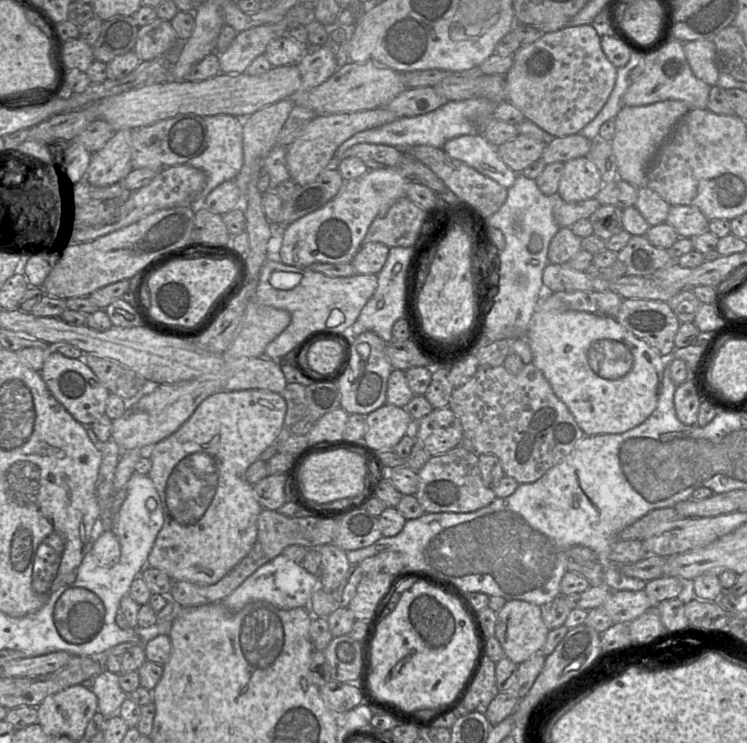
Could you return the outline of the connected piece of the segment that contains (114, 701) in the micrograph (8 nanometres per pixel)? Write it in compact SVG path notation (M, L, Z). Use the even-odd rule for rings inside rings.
M104 669L95 678L92 692L98 699L98 712L106 718L118 715L118 711L128 697L119 685L119 674Z

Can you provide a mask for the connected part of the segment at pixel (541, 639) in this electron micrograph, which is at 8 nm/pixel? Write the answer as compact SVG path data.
M507 601L497 612L497 623L494 637L499 641L504 656L518 665L535 654L540 654L545 644L549 629L543 622L541 608L525 601Z

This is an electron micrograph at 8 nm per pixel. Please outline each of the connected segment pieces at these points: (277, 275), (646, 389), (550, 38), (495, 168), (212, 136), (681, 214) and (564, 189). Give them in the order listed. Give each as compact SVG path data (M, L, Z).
M267 260L263 265L256 287L256 300L262 305L286 310L291 315L289 326L265 349L264 356L281 358L320 330L342 331L351 327L361 310L377 289L374 274L356 274L352 277L329 277L308 268L288 266L279 260Z
M537 307L526 331L526 341L533 354L532 363L542 372L555 395L566 405L585 436L623 434L642 424L656 409L662 393L665 359L646 342L638 339L623 328L616 318L597 316L584 312L543 310L542 308Z
M589 25L565 26L564 28L542 34L542 36L530 45L522 45L514 54L513 65L505 74L505 100L516 106L524 115L539 128L555 137L564 137L578 134L588 123L590 123L601 111L607 102L616 82L617 68L608 60L601 47L601 37L596 30Z
M482 134L452 138L445 142L442 149L507 189L515 182L517 174L501 160L497 147Z
M227 114L205 117L207 126L207 146L197 157L191 159L190 166L206 173L207 183L199 199L202 201L220 184L236 179L243 166L243 120Z
M674 205L670 206L666 223L671 225L679 237L694 238L708 230L709 220L696 206Z
M589 156L564 163L556 198L566 203L576 203L595 198L603 182L596 165Z

